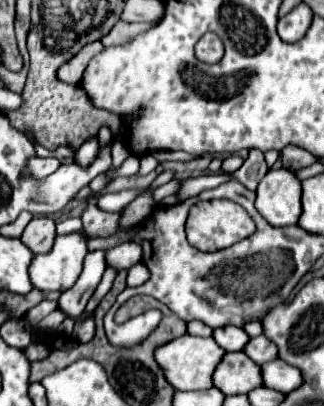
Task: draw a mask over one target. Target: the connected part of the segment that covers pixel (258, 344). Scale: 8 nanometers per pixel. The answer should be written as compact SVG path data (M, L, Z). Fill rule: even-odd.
M266 336L250 338L242 352L244 352L250 360L254 360L258 366L262 366L262 362L270 362L270 360L278 358L278 354L276 354L276 346L274 346Z

